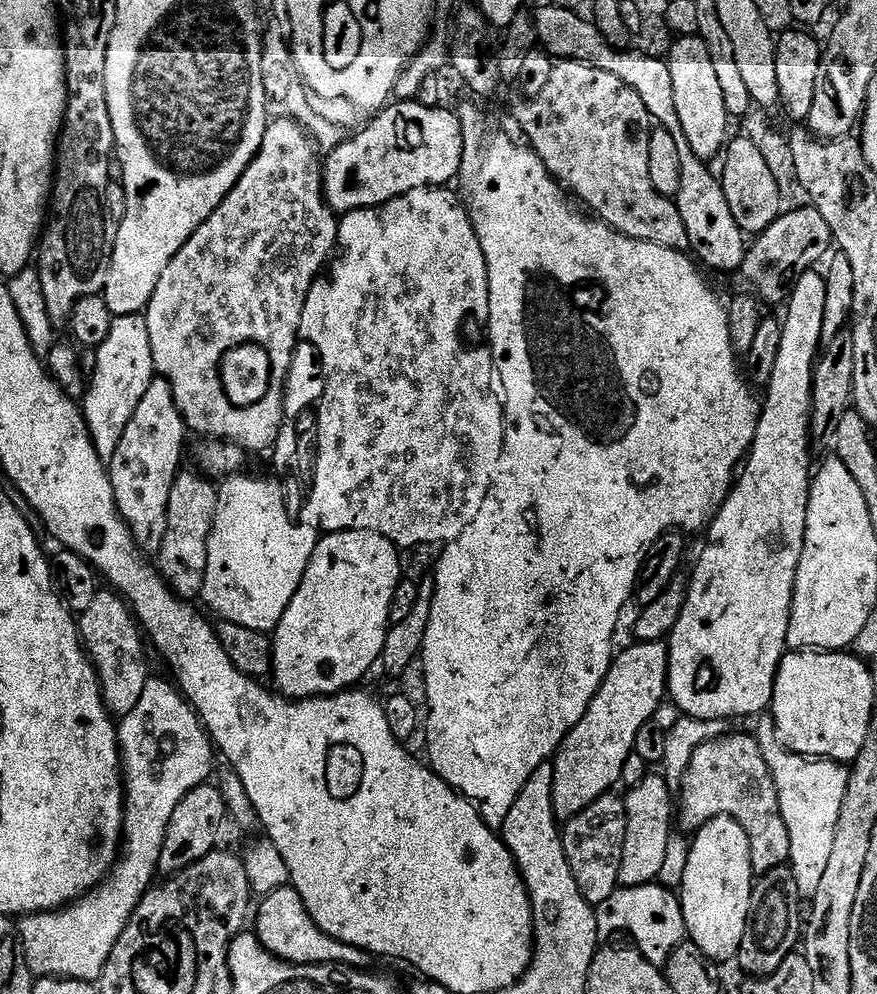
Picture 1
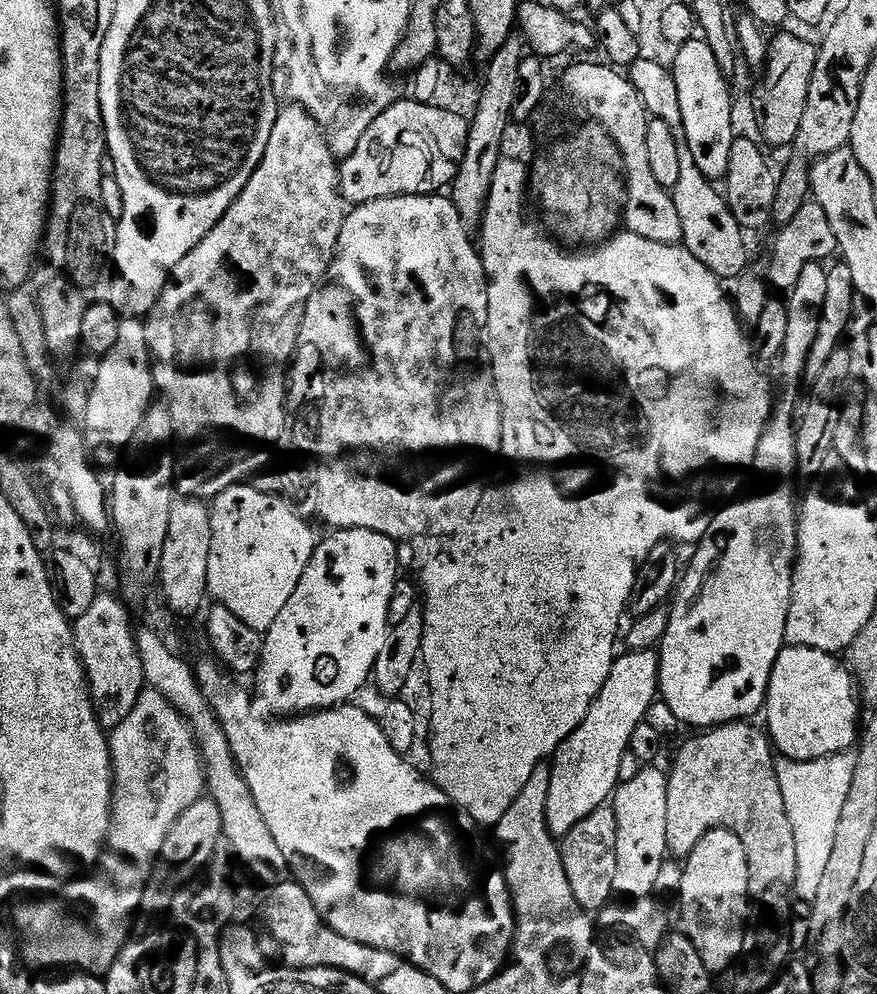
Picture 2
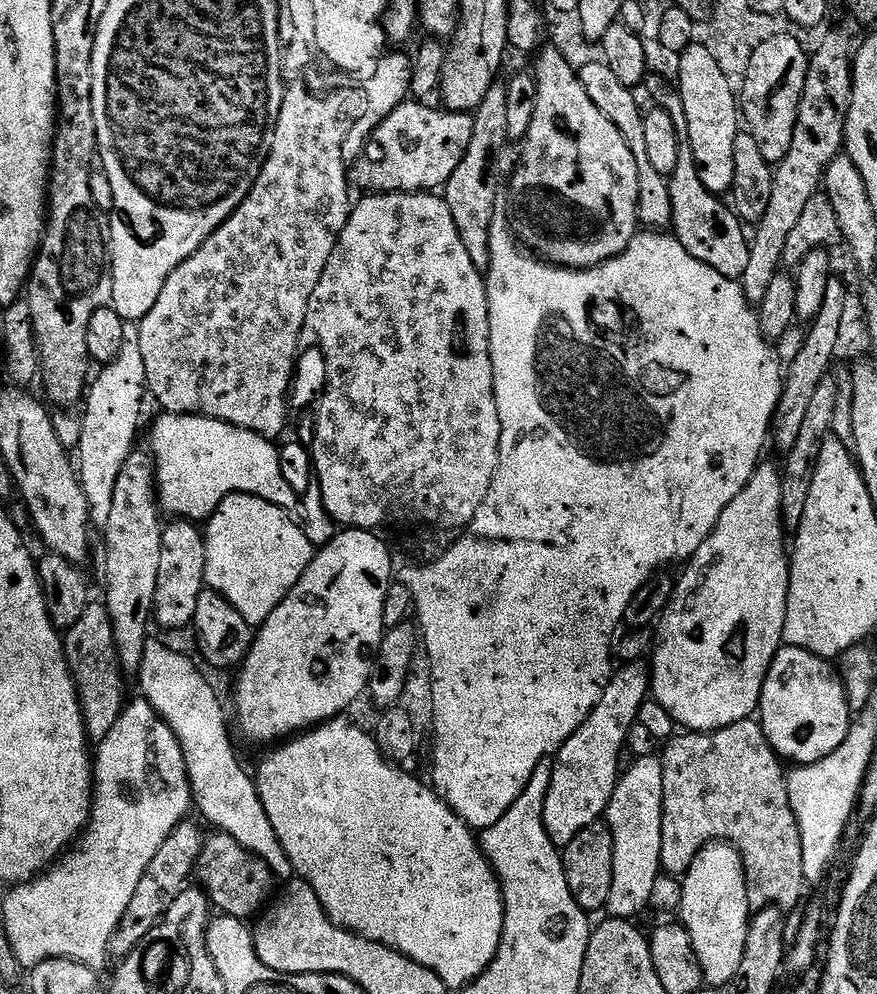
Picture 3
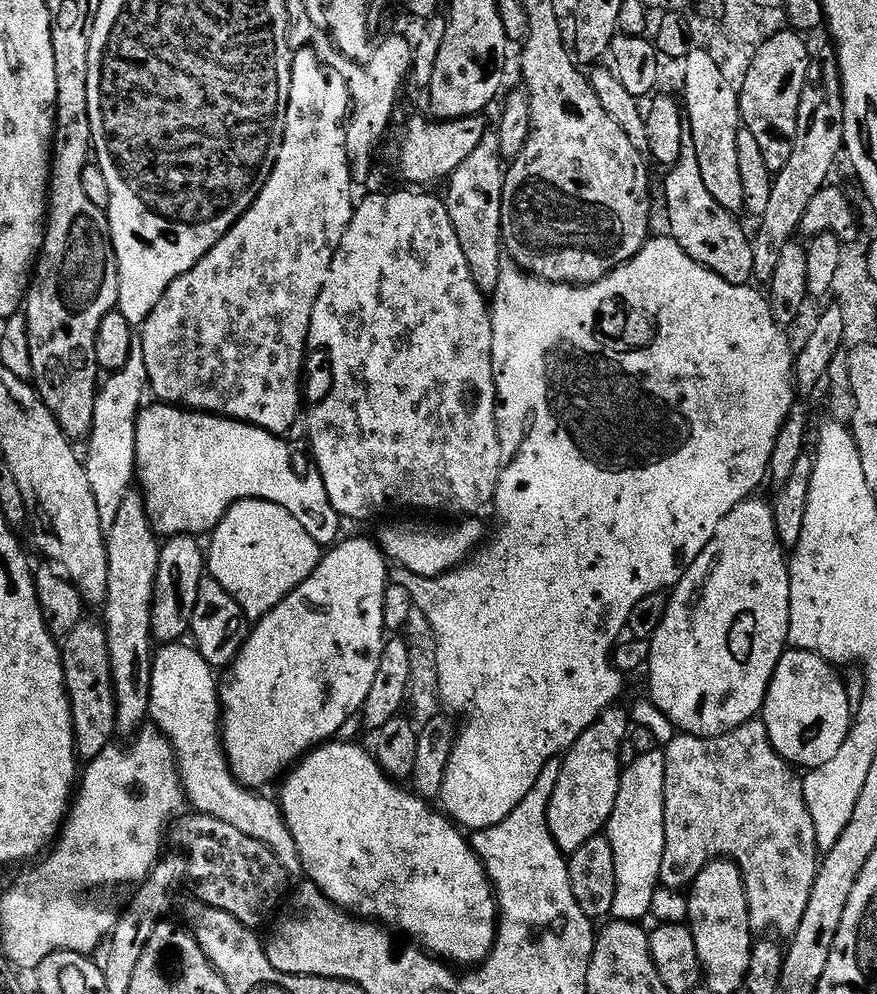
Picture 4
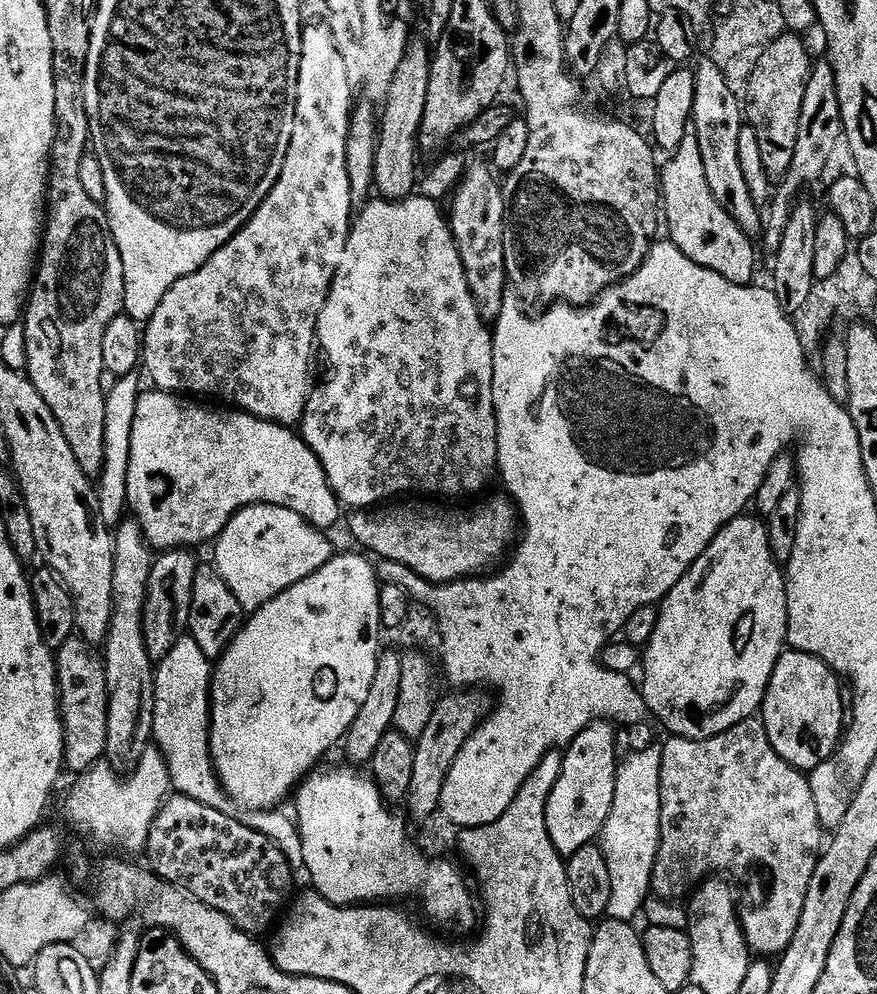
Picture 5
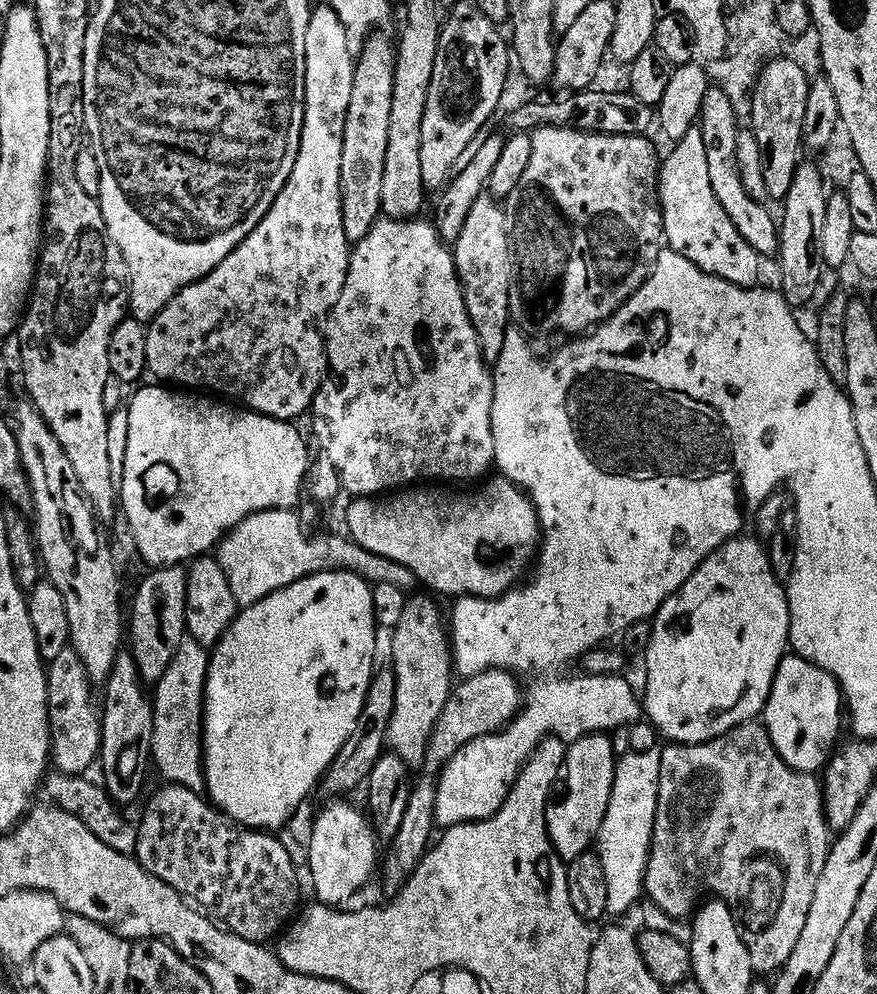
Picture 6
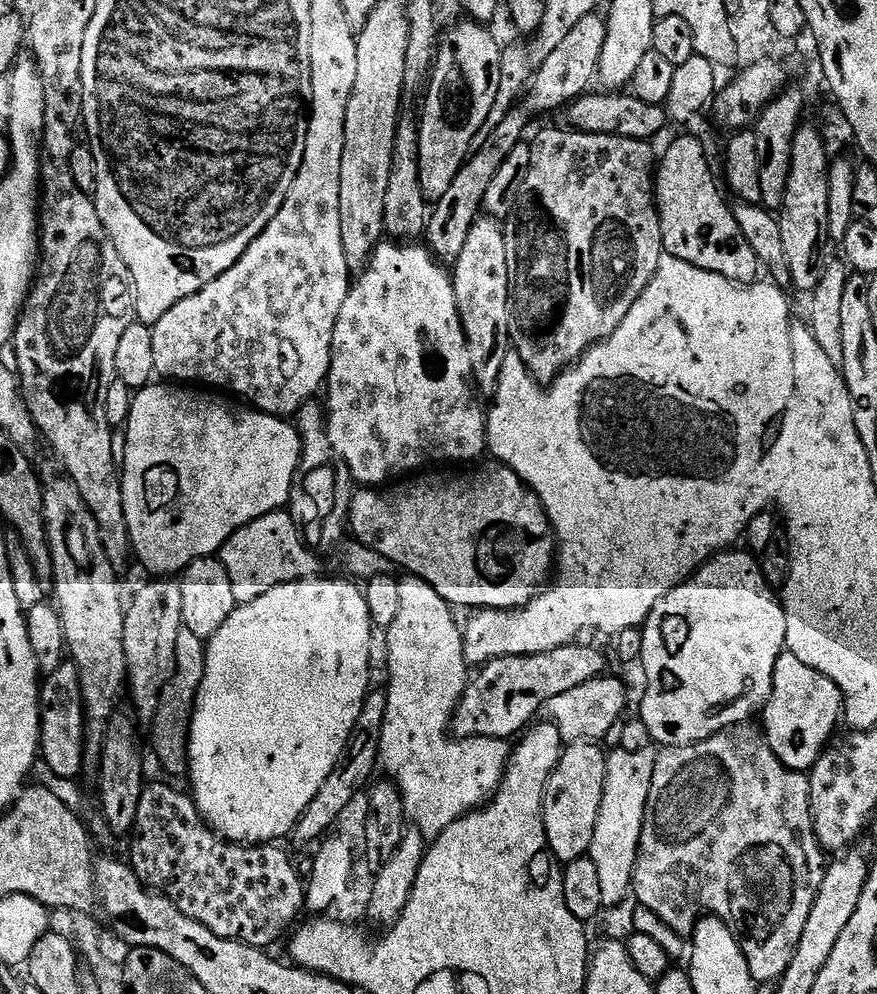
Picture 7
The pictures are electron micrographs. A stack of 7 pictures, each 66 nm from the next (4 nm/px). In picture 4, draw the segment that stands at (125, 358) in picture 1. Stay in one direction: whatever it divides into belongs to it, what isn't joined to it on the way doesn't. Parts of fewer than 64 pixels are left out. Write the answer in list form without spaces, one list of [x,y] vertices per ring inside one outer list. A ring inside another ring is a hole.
[[[134,342],[130,346],[130,354],[126,358],[126,362],[121,368],[115,369],[111,373],[112,376],[108,381],[101,383],[99,385],[97,394],[96,394],[96,405],[94,406],[94,422],[92,423],[92,435],[88,437],[86,441],[86,447],[88,447],[88,456],[86,455],[86,467],[88,469],[88,477],[90,478],[90,490],[94,490],[94,502],[98,502],[98,518],[100,519],[100,524],[106,530],[110,526],[114,526],[114,518],[118,518],[118,510],[122,507],[122,502],[130,494],[131,486],[134,484],[134,477],[136,474],[136,418],[140,415],[142,411],[142,405],[145,403],[144,392],[146,396],[146,389],[148,388],[148,375],[146,374],[146,358],[142,354],[142,346],[139,342]]]

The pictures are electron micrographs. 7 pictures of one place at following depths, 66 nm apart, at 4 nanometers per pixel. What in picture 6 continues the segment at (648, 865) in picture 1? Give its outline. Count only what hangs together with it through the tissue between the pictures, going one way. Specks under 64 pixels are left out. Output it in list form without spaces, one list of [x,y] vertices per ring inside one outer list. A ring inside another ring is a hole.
[[[657,747],[649,752],[621,755],[616,762],[614,786],[606,806],[606,816],[594,844],[602,862],[602,874],[606,878],[606,913],[609,917],[624,916],[632,907],[633,911],[645,895],[644,875],[652,853],[660,754],[661,749]]]

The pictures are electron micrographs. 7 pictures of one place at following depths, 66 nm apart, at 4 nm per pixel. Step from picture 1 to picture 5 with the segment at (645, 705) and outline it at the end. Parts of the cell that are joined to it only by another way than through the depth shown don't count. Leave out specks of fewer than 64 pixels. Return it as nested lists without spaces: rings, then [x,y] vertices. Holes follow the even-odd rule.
[[[599,720],[597,724],[586,726],[582,734],[574,737],[563,753],[564,765],[546,806],[546,830],[550,834],[550,842],[554,842],[557,851],[565,858],[572,856],[582,846],[593,843],[599,837],[604,831],[606,818],[610,818],[610,806],[616,804],[618,755],[616,756],[615,730],[617,731],[609,721]]]

